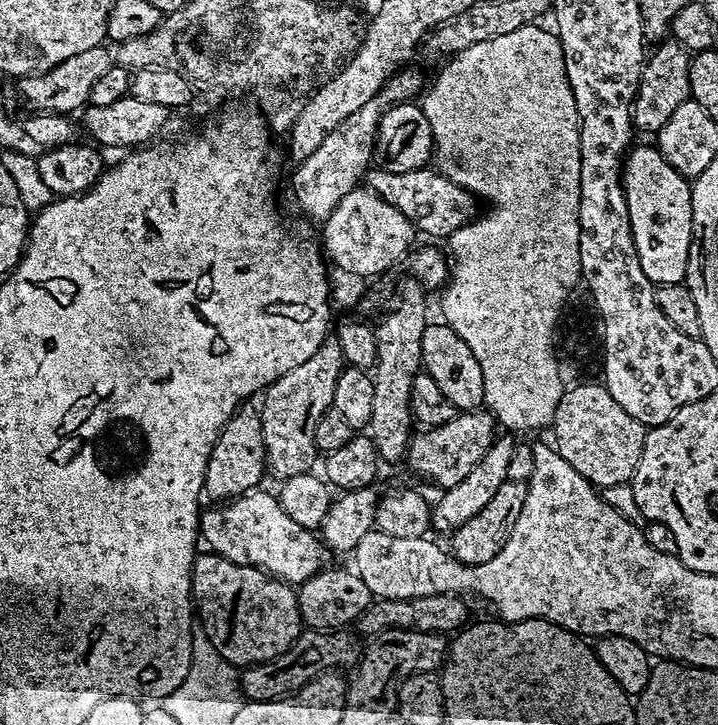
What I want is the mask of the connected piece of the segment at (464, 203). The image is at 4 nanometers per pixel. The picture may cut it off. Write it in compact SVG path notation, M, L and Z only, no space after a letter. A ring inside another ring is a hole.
M373 167L366 176L367 187L376 192L390 206L402 210L406 218L416 227L417 233L428 236L441 236L447 238L462 226L471 224L477 219L477 197L472 195L462 185L450 182L435 167L406 170L406 174L390 174L386 170Z

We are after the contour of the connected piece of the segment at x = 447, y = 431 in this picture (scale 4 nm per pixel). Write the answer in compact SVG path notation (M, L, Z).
M464 410L448 424L417 431L408 444L406 464L409 464L414 471L437 480L441 489L453 488L455 484L462 482L462 478L466 478L474 466L478 465L497 436L498 425L491 412Z

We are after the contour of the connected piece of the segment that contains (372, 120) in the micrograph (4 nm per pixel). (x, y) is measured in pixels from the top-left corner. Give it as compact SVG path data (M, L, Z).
M401 67L396 75L384 83L379 94L370 98L366 106L362 106L362 110L354 110L354 114L346 118L346 122L342 122L337 128L330 130L326 138L322 138L322 146L318 146L318 150L314 150L310 158L301 160L295 165L296 173L292 176L292 192L296 195L297 206L306 215L313 216L317 222L327 220L334 206L338 206L338 202L342 202L342 198L346 198L346 194L350 194L350 190L354 190L365 179L374 160L376 127L382 114L396 104L403 104L419 97L425 87L419 70L412 67Z

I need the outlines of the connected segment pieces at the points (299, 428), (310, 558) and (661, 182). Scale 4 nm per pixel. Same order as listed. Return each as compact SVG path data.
M328 338L321 343L318 350L314 350L314 354L310 354L310 358L306 358L306 362L302 362L302 366L294 366L294 370L282 374L282 378L278 378L264 389L262 393L264 401L258 404L260 421L262 422L262 442L266 446L264 463L267 471L271 475L273 472L277 476L277 481L283 482L303 472L313 471L314 466L312 466L312 463L315 462L316 456L318 460L315 427L318 426L322 416L332 408L334 386L338 384L338 378L344 372L345 367L346 361L339 340Z
M253 490L244 493L242 496L234 496L231 500L221 503L216 508L205 507L200 514L200 535L199 539L208 543L207 547L215 552L217 556L226 558L230 562L239 564L249 564L255 568L260 568L264 572L269 572L277 580L284 580L293 586L299 586L306 582L314 574L323 572L329 567L330 549L323 539L313 529L306 526L298 526L286 510L282 510L279 499L268 492Z
M656 146L633 147L624 161L624 193L638 262L654 286L683 284L692 245L692 184L670 166Z

